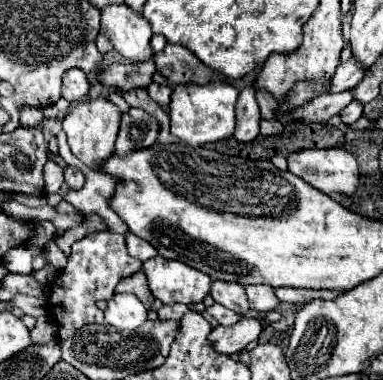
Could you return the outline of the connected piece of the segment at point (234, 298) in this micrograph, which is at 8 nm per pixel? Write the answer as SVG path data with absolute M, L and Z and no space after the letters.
M214 281L210 295L216 303L236 311L236 313L246 313L250 309L250 303L246 299L246 289L238 283L228 283L228 281Z

